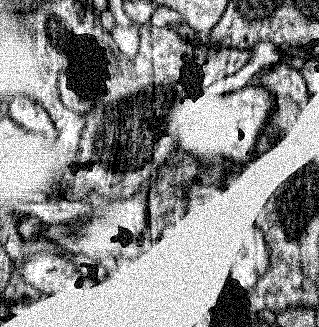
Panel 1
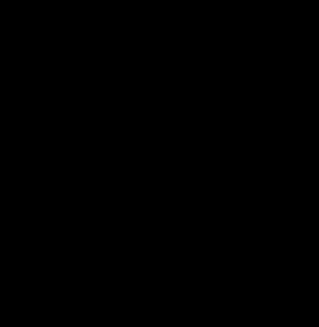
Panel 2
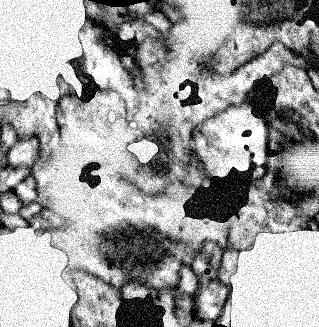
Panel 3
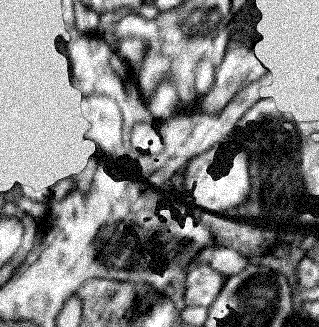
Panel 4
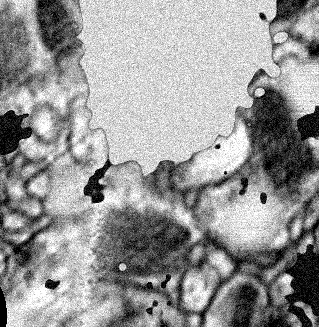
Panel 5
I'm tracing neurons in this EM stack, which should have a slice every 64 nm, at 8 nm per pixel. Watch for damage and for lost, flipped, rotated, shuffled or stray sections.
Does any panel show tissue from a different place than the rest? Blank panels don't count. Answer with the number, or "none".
none

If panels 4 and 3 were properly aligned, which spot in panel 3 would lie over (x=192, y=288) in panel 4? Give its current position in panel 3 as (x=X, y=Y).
(x=201, y=300)

